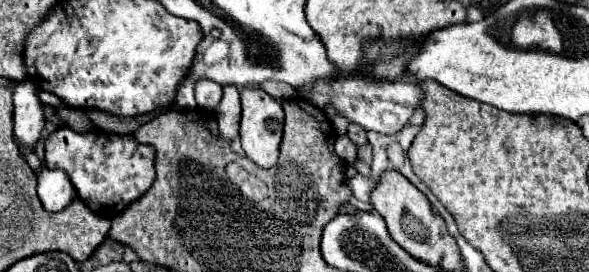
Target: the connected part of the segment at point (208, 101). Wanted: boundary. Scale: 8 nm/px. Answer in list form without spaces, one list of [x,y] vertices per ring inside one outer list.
[[[208,80],[196,84],[196,102],[200,108],[214,110],[220,104],[220,98],[222,98],[222,88],[218,84]]]

